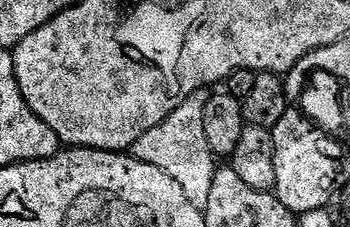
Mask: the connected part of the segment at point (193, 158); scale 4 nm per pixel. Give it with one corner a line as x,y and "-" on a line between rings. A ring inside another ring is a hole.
205,90
188,96
164,122
155,126
155,130
147,130
147,134
143,134
143,138
139,138
139,142
135,142
131,149
131,155
136,160
142,160
151,166
159,166
163,174
171,174
171,178
175,178
175,182
183,186
183,194
187,194
193,205
202,210
207,206
211,182
219,167
203,134
203,110
209,97
210,93

